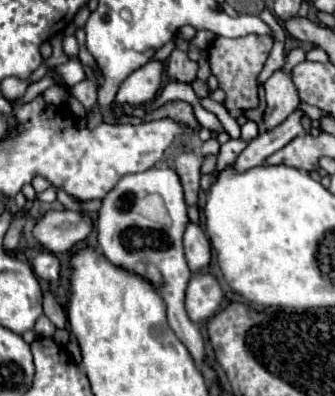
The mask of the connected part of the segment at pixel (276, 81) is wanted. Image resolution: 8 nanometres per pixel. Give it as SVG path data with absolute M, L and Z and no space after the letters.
M284 69L274 71L272 77L264 83L264 89L266 89L266 113L260 125L262 133L280 125L300 103L290 71Z

